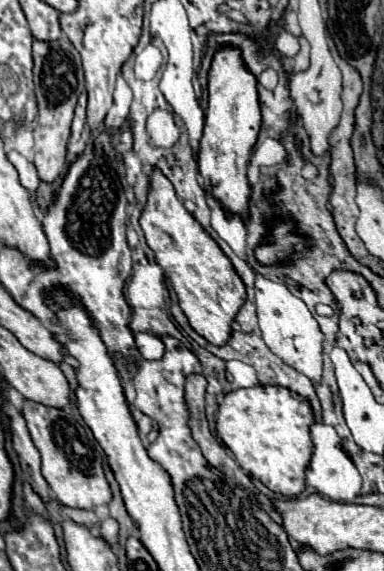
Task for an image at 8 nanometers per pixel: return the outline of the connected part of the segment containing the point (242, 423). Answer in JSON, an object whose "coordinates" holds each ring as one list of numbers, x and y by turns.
{"coordinates":[[256,385,252,389,236,389,224,395,224,403,220,403,218,407,216,431,224,441,224,445,232,451,238,465,246,469,254,479,264,483,274,493,280,493,284,497,296,497,306,487,306,467,310,463,312,449,314,449,310,439,312,423,314,423,314,413,306,399,298,397,286,387]]}

